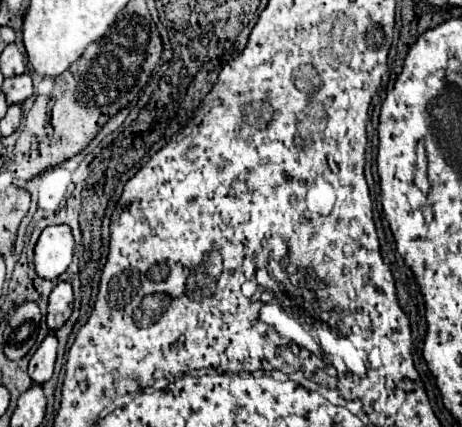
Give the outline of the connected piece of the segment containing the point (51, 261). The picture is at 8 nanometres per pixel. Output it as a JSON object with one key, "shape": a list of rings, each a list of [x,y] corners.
{"shape":[[[52,225],[46,227],[34,249],[36,273],[44,279],[60,277],[74,255],[74,237],[68,225]]]}

